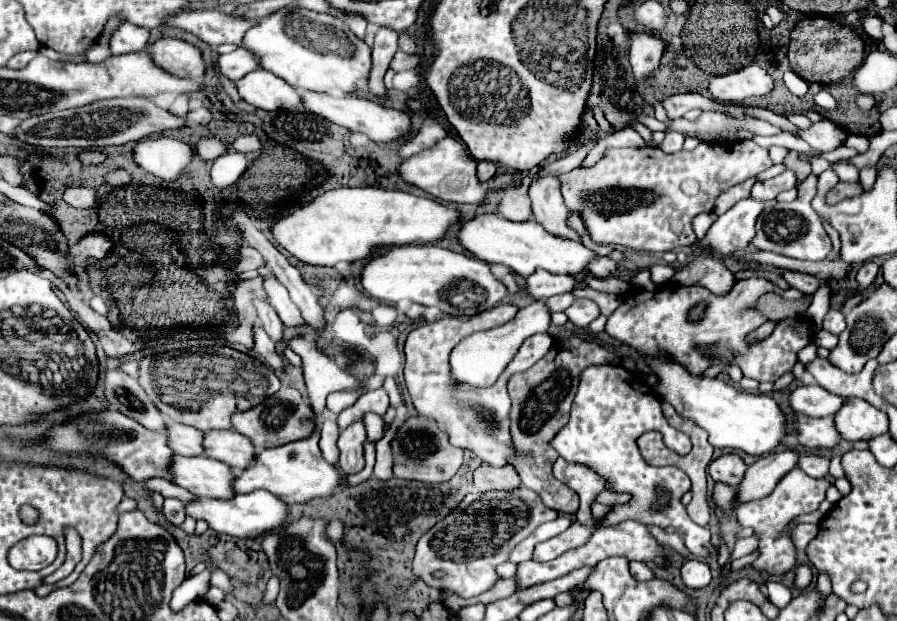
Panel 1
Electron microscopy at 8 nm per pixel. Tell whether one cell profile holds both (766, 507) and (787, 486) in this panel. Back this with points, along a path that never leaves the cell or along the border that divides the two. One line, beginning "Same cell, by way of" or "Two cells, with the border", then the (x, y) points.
Same cell, by way of (776, 495)

